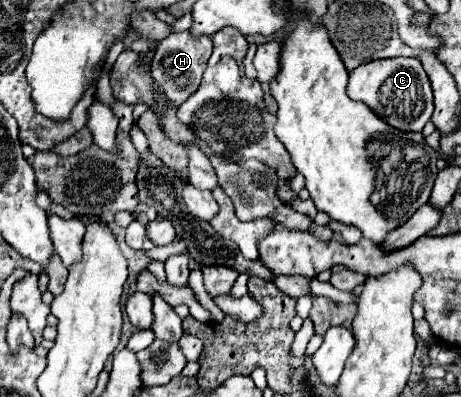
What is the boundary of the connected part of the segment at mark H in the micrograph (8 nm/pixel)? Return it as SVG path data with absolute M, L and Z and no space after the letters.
M188 32L170 34L158 44L156 54L152 58L152 76L154 76L154 82L168 96L168 100L172 100L176 106L186 102L198 90L210 52L212 52L212 40L208 36L192 38Z

